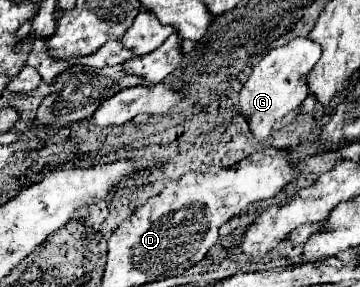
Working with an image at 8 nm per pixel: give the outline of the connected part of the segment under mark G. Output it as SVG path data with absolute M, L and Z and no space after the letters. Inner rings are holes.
M294 38L288 44L270 50L252 70L244 88L240 90L240 110L248 120L256 142L264 142L272 136L272 128L288 112L294 112L308 96L308 74L320 58L318 42L310 38Z

